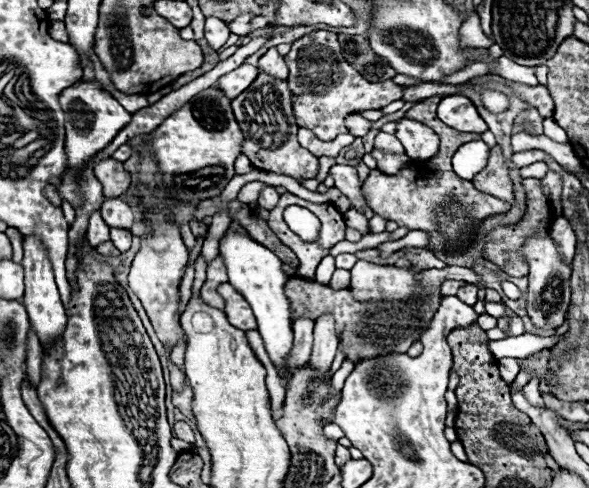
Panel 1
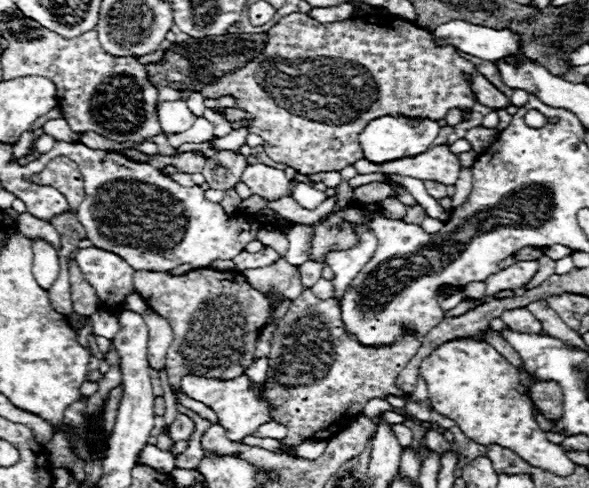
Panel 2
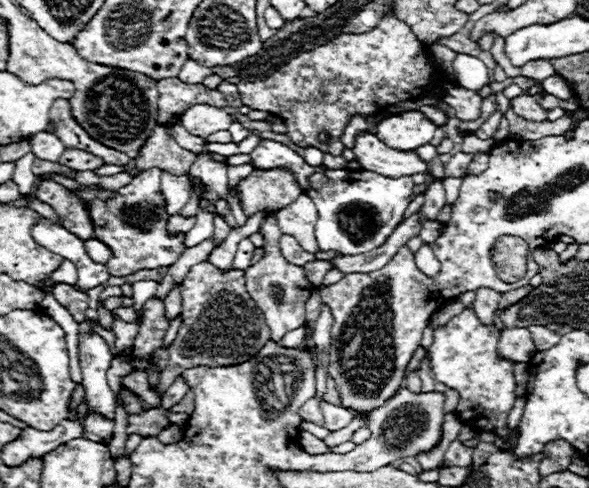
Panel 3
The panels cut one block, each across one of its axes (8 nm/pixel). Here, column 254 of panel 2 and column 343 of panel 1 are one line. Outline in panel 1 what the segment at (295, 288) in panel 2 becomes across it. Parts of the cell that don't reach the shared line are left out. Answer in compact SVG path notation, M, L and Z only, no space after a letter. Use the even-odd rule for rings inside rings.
M336 270L336 272L332 274L332 280L328 282L328 286L330 286L332 290L342 290L342 288L350 286L350 272L348 272L348 270Z

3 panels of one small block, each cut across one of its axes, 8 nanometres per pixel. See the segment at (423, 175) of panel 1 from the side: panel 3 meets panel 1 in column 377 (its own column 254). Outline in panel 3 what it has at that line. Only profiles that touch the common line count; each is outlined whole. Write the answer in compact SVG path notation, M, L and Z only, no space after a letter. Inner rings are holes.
M254 170L238 184L242 208L252 216L266 208L284 208L300 196L300 186L290 170Z

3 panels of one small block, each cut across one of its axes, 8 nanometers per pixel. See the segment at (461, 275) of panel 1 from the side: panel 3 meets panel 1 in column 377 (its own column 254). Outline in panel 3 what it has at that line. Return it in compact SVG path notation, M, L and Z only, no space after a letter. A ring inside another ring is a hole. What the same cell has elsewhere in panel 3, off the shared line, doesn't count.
M210 262L196 264L180 286L182 324L170 348L168 364L160 376L160 390L166 390L188 366L236 366L252 360L270 340L270 328L244 286L244 272L222 272Z

